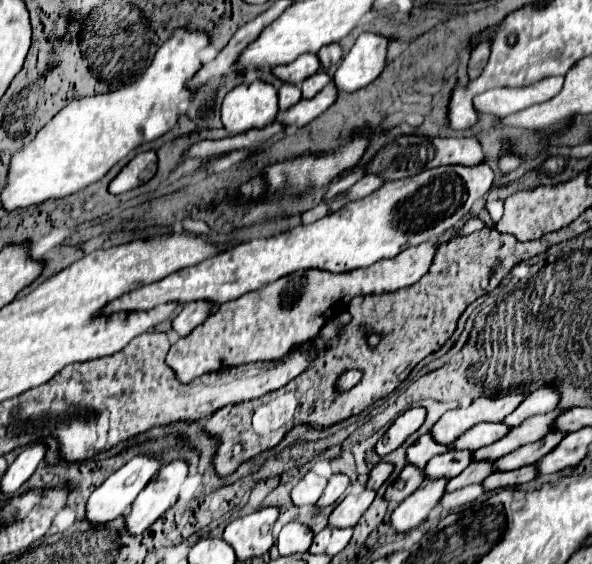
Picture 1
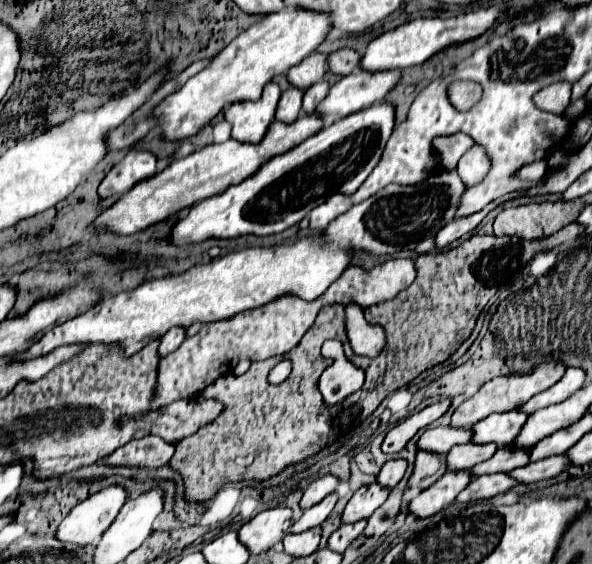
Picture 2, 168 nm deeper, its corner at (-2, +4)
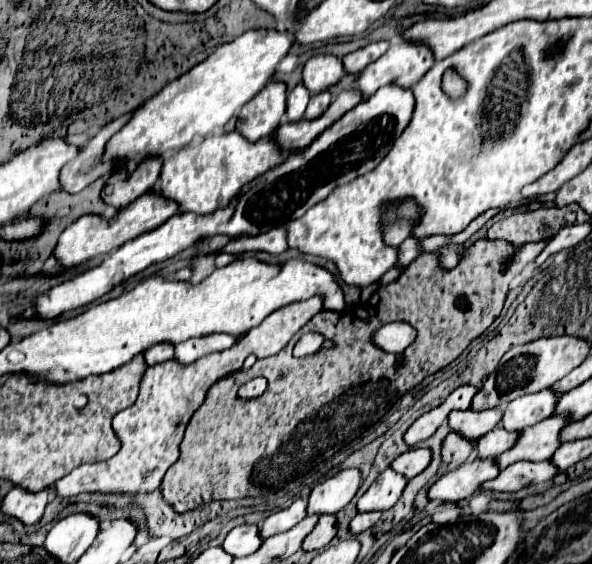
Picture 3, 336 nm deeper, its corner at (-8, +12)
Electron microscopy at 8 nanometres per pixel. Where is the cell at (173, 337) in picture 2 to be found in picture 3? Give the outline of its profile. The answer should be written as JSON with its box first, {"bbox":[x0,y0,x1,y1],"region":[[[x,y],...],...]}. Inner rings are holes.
{"bbox":[146,344,174,366],"region":[[[154,344],[154,348],[148,348],[146,362],[148,366],[154,366],[158,362],[170,360],[174,356],[174,344]]]}

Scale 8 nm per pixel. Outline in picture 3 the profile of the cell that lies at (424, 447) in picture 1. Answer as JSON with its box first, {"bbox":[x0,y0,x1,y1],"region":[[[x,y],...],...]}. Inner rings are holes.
{"bbox":[448,410,500,440],"region":[[[464,410],[464,412],[450,412],[448,416],[448,426],[452,432],[458,432],[466,440],[476,440],[484,434],[488,434],[498,422],[500,422],[500,412],[498,410],[484,410],[484,412],[474,412],[474,410]]]}

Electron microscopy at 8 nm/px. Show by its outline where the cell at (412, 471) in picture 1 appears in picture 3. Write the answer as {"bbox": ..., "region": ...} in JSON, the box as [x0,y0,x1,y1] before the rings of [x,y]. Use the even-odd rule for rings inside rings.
{"bbox":[442,432,472,468],"region":[[[450,432],[442,442],[442,462],[450,468],[456,468],[470,456],[472,448],[472,442],[464,440],[456,432]]]}

